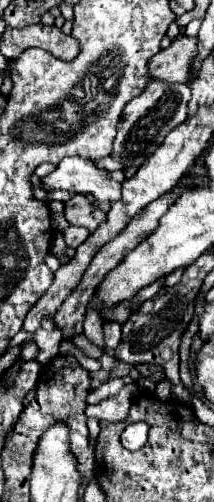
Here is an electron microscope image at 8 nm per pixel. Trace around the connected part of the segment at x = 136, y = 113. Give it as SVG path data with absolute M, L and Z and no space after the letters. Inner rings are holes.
M151 80L147 88L135 96L131 102L125 104L119 124L117 124L117 136L113 140L113 154L121 158L123 168L141 168L145 160L159 148L163 138L181 122L187 118L187 102L191 98L191 88L187 84L169 84L161 80Z

